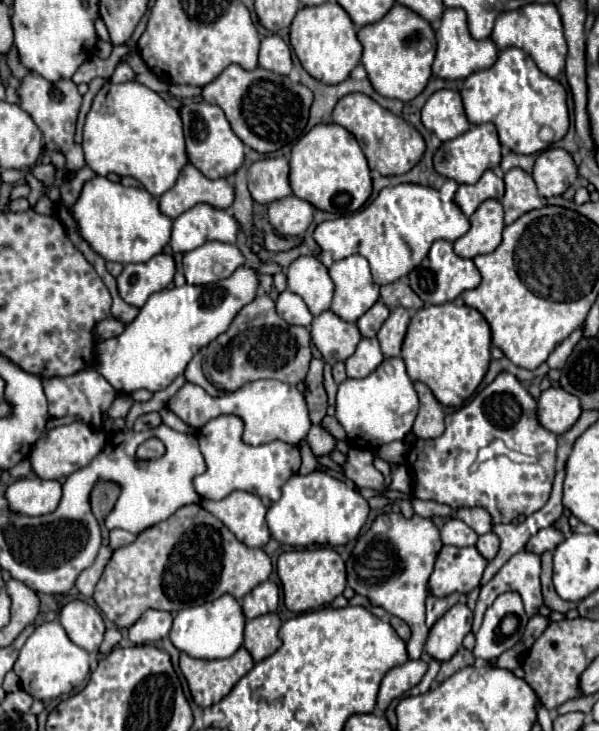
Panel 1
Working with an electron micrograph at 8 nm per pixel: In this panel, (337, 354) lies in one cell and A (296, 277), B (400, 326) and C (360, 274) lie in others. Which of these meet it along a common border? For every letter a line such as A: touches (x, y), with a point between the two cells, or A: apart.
A: touches (321, 312)
B: apart
C: touches (339, 316)

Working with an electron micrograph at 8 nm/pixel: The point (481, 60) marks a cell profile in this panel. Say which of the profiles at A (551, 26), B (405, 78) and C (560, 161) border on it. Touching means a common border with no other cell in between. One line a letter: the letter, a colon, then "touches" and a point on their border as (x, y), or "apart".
A: touches (494, 43)
B: touches (435, 53)
C: apart

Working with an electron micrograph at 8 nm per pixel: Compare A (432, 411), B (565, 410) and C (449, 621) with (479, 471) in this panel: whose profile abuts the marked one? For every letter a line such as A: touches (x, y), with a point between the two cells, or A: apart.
A: touches (440, 434)
B: touches (539, 421)
C: apart

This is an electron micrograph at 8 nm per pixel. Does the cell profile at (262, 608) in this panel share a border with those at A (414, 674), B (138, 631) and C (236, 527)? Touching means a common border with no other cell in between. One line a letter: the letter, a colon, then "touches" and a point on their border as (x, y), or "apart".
A: apart
B: apart
C: apart

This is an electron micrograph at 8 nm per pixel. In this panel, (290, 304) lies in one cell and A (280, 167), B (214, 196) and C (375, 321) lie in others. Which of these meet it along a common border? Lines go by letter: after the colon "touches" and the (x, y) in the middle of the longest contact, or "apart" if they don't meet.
A: apart
B: apart
C: apart

